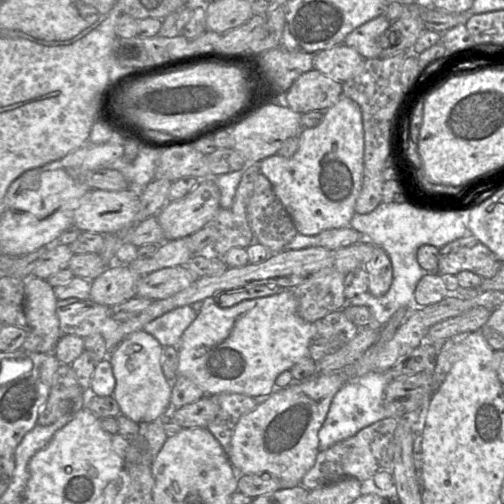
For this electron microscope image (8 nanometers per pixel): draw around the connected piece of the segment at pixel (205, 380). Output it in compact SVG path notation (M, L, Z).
M293 289L245 300L228 308L210 303L203 305L181 337L177 374L189 378L204 395L239 393L251 396L257 403L261 403L274 392L275 380L282 372L290 370L301 359L309 356L309 344L315 335L315 324L305 321L298 314L298 300Z

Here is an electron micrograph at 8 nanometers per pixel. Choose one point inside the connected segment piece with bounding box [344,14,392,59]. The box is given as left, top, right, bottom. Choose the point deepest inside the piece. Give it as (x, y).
(364, 39)

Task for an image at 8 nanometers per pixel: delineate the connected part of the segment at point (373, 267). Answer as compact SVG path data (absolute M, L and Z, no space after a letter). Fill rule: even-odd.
M375 247L373 256L365 263L364 269L368 274L368 292L376 297L383 296L393 279L391 261L386 252Z

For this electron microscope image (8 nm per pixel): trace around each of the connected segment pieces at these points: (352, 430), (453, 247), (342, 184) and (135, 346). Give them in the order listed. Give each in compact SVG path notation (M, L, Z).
M369 372L347 380L334 395L326 419L318 432L320 450L354 436L361 429L386 417L383 407L385 388L392 381L390 372Z
M468 233L439 248L437 273L456 275L470 271L488 279L496 274L501 264L489 248Z
M341 95L338 101L325 111L321 123L313 128L303 128L298 136L298 140L298 149L292 157L286 158L275 154L265 158L259 163L260 173L267 177L271 182L275 195L291 216L299 234L305 236L316 236L324 230L349 226L350 220L355 213L355 202L361 189L363 173L364 138L361 110L358 104Z
M140 329L125 337L108 356L116 380L112 396L117 401L121 414L136 423L154 422L172 410L170 408L172 382L163 373L162 353L163 346L159 341Z

